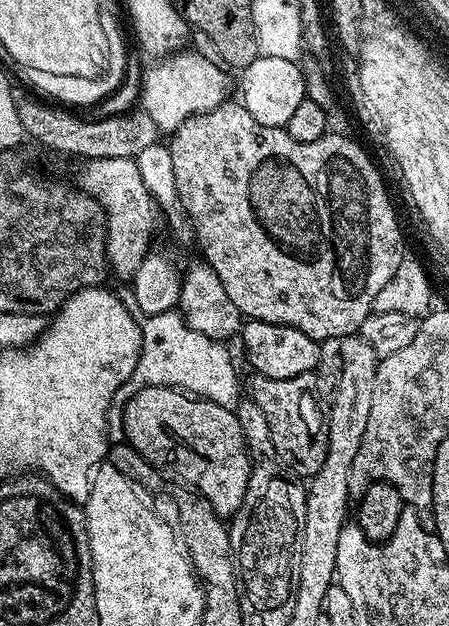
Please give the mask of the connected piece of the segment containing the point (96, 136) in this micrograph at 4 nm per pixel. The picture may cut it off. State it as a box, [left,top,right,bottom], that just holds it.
[17,98,134,161]

